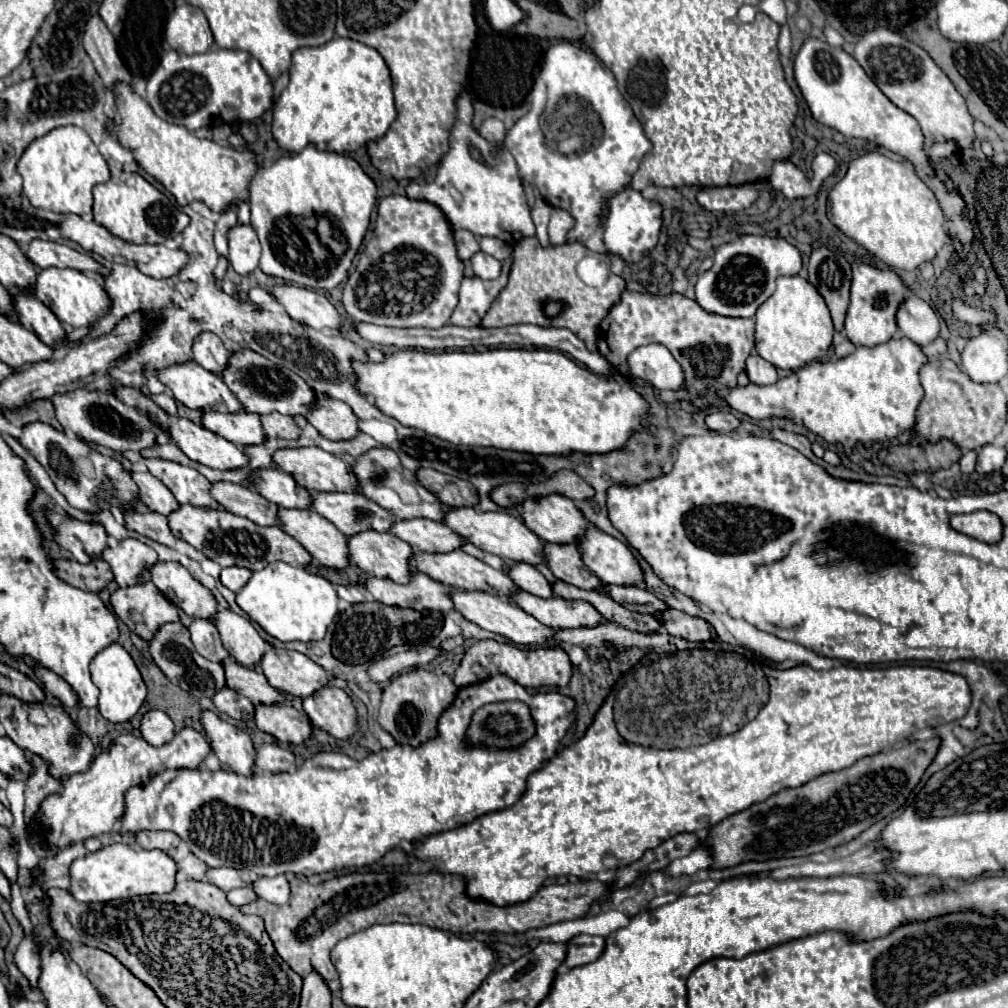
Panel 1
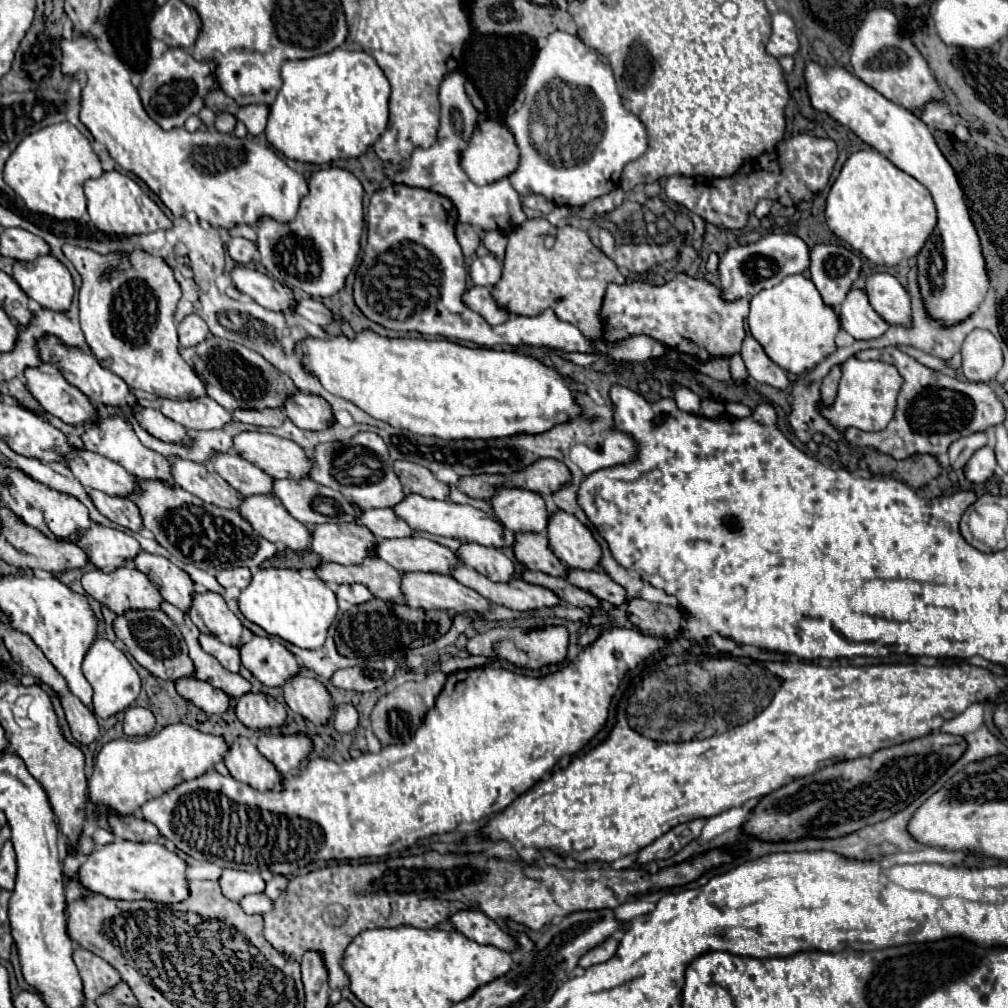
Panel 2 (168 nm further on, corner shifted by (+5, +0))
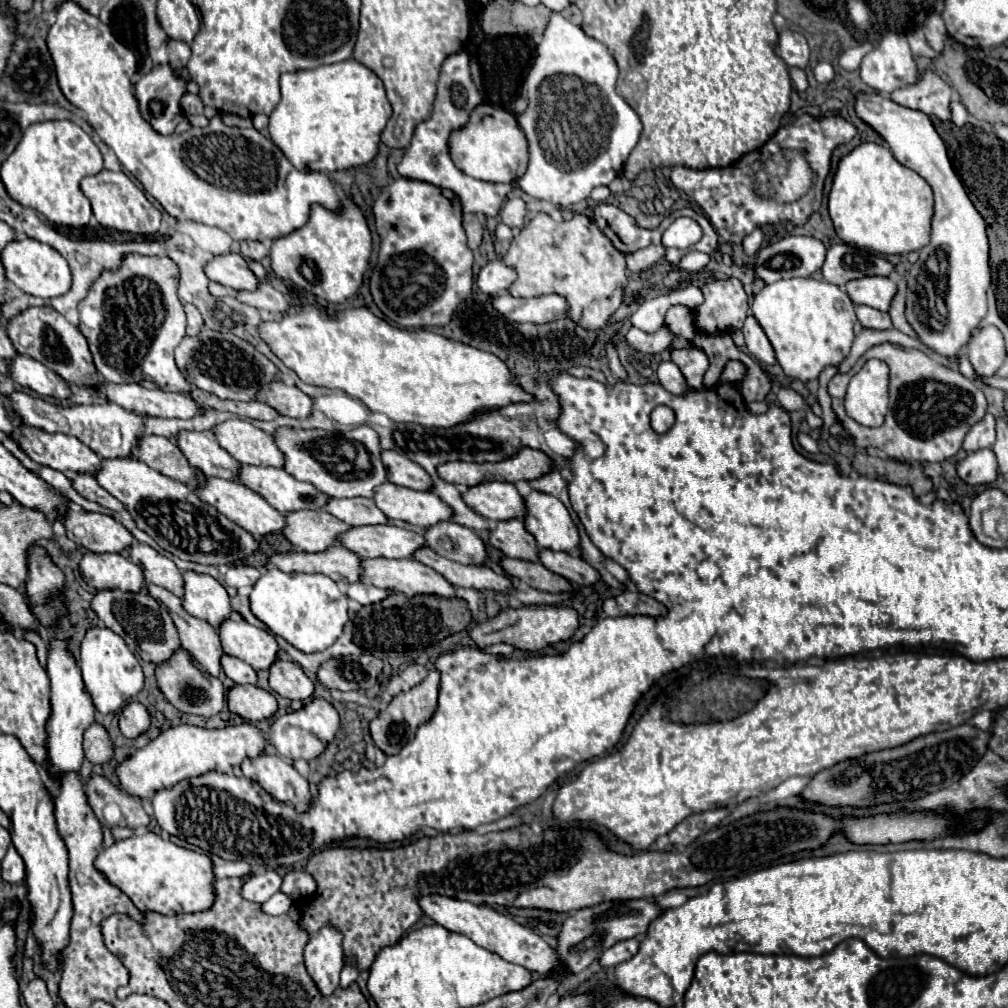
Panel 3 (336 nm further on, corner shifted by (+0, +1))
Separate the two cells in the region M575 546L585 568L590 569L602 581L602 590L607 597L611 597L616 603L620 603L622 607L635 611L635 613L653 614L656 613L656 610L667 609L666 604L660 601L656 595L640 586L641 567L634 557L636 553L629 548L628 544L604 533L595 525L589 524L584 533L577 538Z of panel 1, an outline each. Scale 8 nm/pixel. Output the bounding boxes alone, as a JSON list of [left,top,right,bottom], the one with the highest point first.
[[575,524,641,584],[602,584,667,614]]

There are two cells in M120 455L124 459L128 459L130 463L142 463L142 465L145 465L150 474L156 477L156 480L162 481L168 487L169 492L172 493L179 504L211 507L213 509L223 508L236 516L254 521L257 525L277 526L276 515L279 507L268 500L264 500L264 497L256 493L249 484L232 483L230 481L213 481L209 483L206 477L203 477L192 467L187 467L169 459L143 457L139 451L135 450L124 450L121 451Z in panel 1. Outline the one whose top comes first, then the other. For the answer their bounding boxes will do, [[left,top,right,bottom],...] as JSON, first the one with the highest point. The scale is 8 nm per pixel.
[[120,450,221,509],[209,481,279,526]]

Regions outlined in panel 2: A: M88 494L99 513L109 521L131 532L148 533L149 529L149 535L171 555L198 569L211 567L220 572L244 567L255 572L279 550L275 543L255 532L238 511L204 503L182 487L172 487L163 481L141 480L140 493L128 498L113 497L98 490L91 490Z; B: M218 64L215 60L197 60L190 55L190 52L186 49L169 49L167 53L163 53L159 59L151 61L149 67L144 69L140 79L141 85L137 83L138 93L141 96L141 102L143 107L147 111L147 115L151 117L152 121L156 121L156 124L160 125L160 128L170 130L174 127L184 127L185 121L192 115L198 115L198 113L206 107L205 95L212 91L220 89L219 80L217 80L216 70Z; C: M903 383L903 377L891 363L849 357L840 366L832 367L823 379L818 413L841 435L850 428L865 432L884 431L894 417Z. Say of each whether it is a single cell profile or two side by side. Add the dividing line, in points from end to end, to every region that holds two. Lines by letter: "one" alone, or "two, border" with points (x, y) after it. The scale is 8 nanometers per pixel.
A: two, border (127, 498), (138, 508), (144, 530)
B: one
C: two, border (840, 366), (840, 376), (834, 398), (829, 404), (820, 400)

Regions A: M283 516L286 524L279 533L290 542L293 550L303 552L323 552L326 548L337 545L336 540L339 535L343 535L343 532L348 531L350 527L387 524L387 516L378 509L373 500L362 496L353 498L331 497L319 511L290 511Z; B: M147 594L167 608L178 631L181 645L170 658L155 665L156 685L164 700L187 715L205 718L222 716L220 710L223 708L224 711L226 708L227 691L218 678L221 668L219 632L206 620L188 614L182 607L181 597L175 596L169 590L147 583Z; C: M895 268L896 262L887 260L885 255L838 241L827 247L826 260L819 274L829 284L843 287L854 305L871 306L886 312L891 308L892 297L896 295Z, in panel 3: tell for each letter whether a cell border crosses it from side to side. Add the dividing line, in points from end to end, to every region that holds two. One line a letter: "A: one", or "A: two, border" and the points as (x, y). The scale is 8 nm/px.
A: two, border (320, 509), (324, 509), (350, 526)
B: two, border (180, 647), (183, 647), (204, 670), (217, 677)
C: two, border (893, 276), (870, 274), (851, 279), (844, 287)

